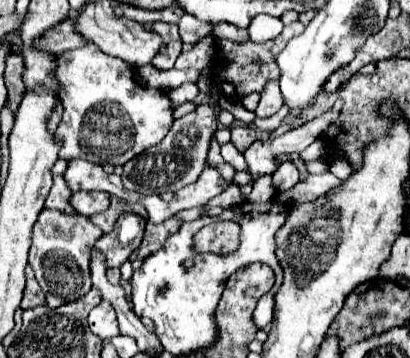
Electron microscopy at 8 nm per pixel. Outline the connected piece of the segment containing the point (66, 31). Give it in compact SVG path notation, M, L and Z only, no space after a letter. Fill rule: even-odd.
M70 16L68 20L54 26L50 32L42 34L42 38L38 38L38 42L34 42L34 46L42 48L42 50L48 50L48 52L52 52L56 56L70 50L70 48L84 46L86 40L80 34L76 36L72 30L74 30L74 18Z

